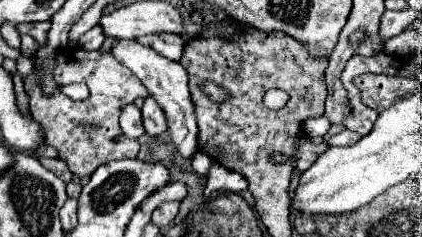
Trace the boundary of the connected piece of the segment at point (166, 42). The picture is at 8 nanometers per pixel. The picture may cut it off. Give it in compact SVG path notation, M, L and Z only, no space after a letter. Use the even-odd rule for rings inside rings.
M164 32L148 34L148 36L142 36L138 42L154 48L156 52L160 52L162 56L166 56L170 60L180 60L182 50L184 50L184 44L178 34L164 34Z

